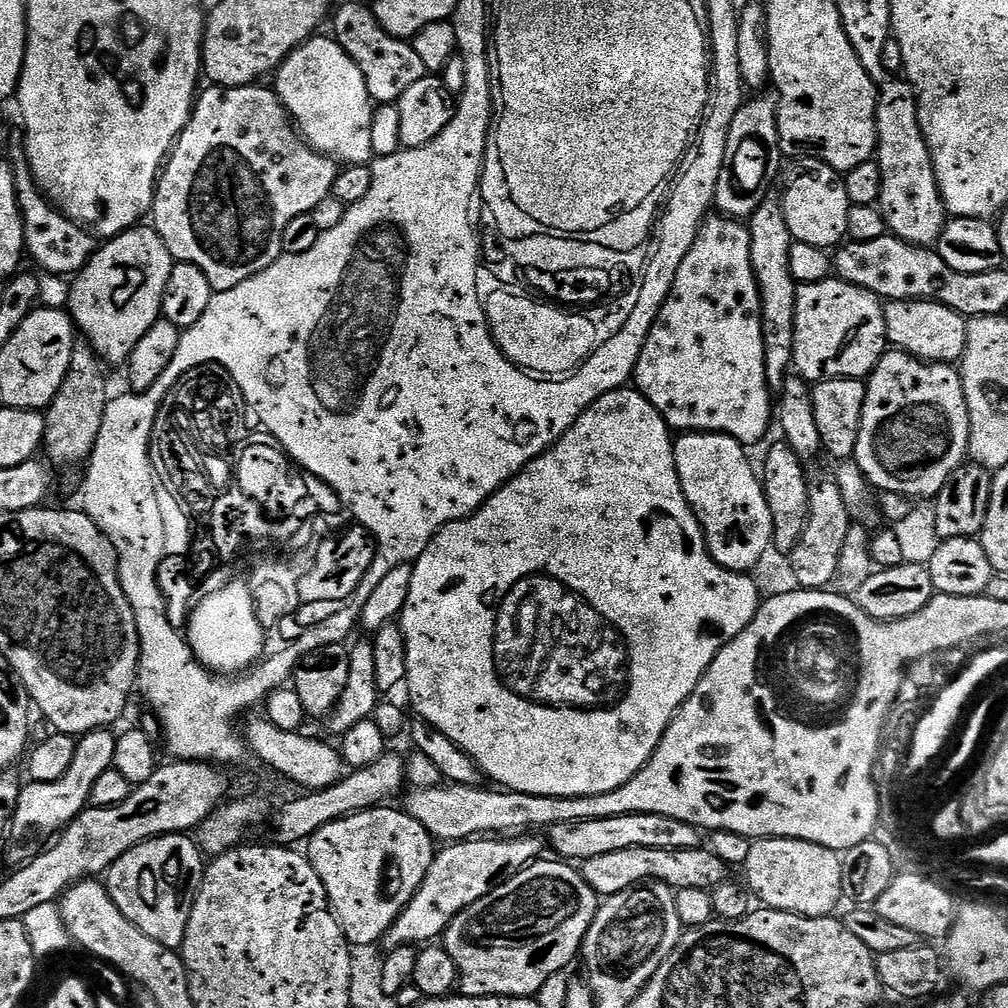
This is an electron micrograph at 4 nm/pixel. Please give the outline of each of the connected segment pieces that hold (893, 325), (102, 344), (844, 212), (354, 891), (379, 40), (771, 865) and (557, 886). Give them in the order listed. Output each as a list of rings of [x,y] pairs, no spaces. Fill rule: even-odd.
[[[890,300],[884,304],[888,343],[893,349],[908,352],[934,364],[955,365],[964,359],[968,320],[950,306],[933,300]]]
[[[133,226],[101,243],[88,260],[88,265],[75,273],[66,308],[73,325],[84,331],[81,332],[83,339],[90,342],[105,365],[123,365],[134,346],[146,338],[146,330],[161,319],[164,291],[173,263],[155,228]]]
[[[800,158],[793,164],[796,165],[789,172],[787,169],[782,176],[782,203],[786,214],[786,226],[790,226],[793,241],[825,250],[835,249],[847,237],[848,215],[853,205],[848,201],[844,176],[821,160]]]
[[[388,807],[368,808],[330,822],[306,844],[306,855],[326,890],[331,911],[349,945],[357,949],[383,941],[432,865],[432,835],[407,811]]]
[[[367,3],[344,4],[338,8],[330,20],[331,35],[340,43],[342,50],[354,58],[358,70],[362,70],[362,78],[366,78],[366,90],[372,95],[373,101],[377,105],[395,105],[410,86],[426,76],[423,58],[408,45],[411,43],[407,39],[390,35],[378,18],[374,18]]]
[[[779,838],[753,839],[750,858],[746,858],[742,872],[753,897],[766,908],[777,908],[799,916],[830,916],[842,903],[844,892],[841,853],[814,842]]]
[[[541,858],[523,868],[514,878],[500,884],[486,898],[474,902],[448,924],[442,947],[458,966],[458,992],[461,996],[535,997],[550,974],[565,971],[572,959],[581,955],[584,939],[596,917],[598,897],[571,863]]]

